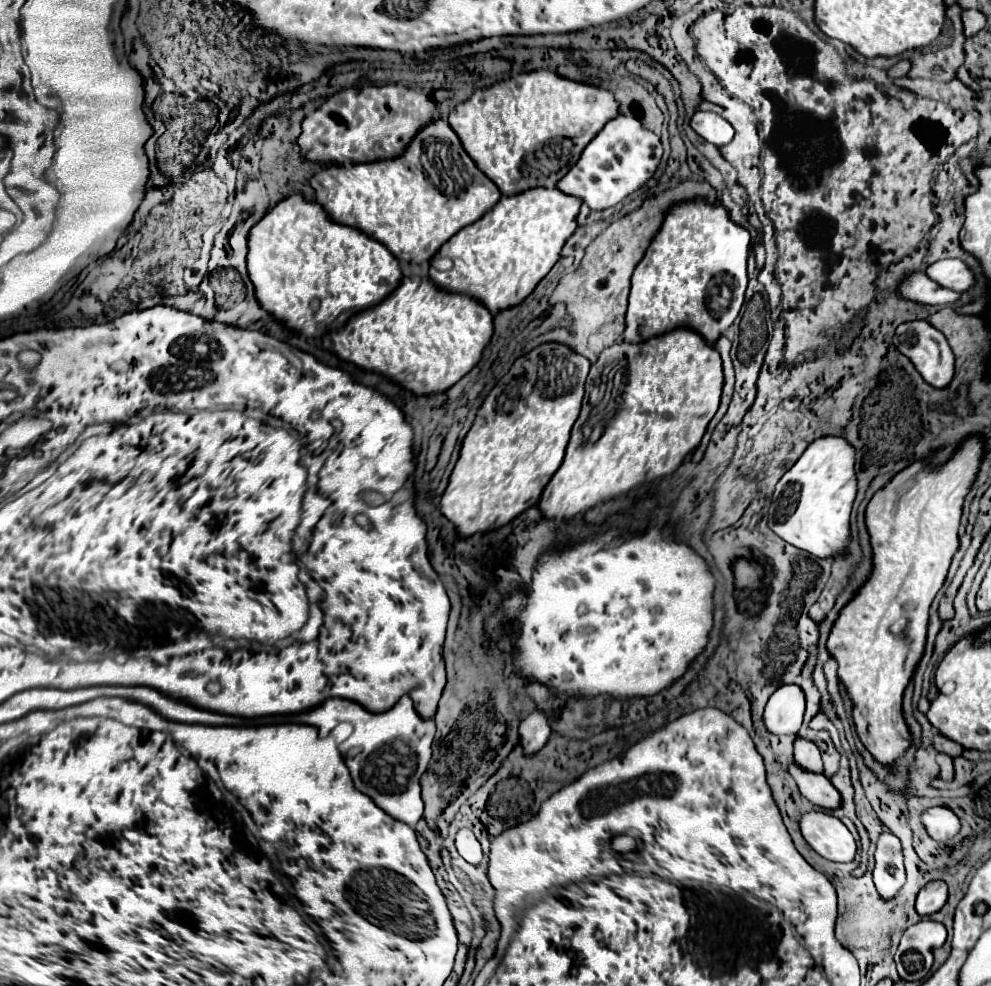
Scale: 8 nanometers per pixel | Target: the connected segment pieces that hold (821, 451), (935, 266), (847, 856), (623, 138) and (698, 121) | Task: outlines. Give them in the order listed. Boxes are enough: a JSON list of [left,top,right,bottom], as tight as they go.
[[769,437,855,557],[925,259,973,291],[801,811,857,863],[557,113,663,211],[691,111,733,145]]

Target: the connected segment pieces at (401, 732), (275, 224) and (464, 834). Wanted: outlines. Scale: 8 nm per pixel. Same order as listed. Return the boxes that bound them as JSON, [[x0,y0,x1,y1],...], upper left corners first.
[[295,697,435,827],[247,195,403,337],[455,827,483,865]]

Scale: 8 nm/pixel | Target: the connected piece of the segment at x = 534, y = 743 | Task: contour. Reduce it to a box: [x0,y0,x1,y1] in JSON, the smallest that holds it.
[519,709,551,753]

